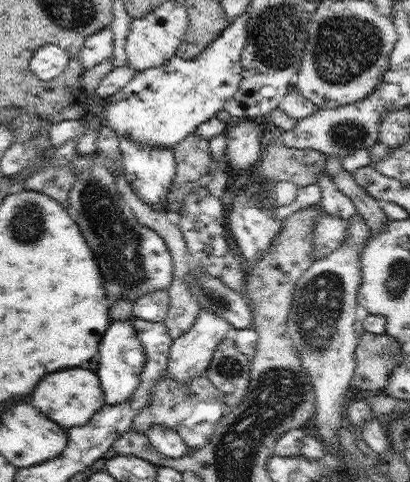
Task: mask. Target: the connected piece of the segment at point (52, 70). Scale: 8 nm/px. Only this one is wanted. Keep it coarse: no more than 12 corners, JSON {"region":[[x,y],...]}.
{"region":[[43,45],[31,59],[31,71],[51,81],[71,59],[57,45]]}

